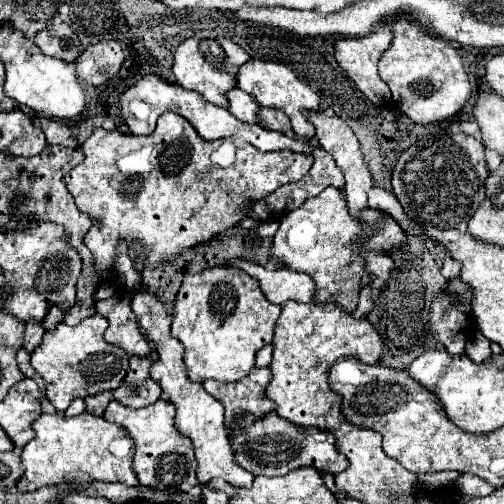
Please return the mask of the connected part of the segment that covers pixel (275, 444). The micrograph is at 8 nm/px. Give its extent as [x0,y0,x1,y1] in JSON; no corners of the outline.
[231,412,347,476]

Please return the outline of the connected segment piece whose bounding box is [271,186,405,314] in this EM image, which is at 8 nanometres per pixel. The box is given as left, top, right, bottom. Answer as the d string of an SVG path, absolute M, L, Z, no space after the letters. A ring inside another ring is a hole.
M331 186L281 218L279 230L273 236L271 256L273 260L279 260L283 268L303 272L313 278L313 304L337 304L343 308L343 312L351 314L357 306L361 278L365 276L359 252L349 248L351 242L357 242L357 246L363 250L387 252L391 248L399 248L399 244L405 242L405 232L389 214L371 208L367 208L367 212L363 210L361 220L353 220L345 208L341 192Z

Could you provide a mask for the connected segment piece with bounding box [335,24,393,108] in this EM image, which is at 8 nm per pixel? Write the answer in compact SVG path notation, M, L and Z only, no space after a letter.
M381 24L379 30L363 36L363 38L341 38L335 44L335 60L337 64L345 70L345 74L355 82L355 86L379 108L385 108L391 104L391 92L387 88L387 84L379 78L377 74L377 64L385 52L385 48L389 48L389 44L393 42L393 32L391 28L387 28L387 24Z

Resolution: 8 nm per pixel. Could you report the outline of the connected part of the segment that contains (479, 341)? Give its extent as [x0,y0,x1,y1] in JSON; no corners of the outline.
[467,332,493,362]

